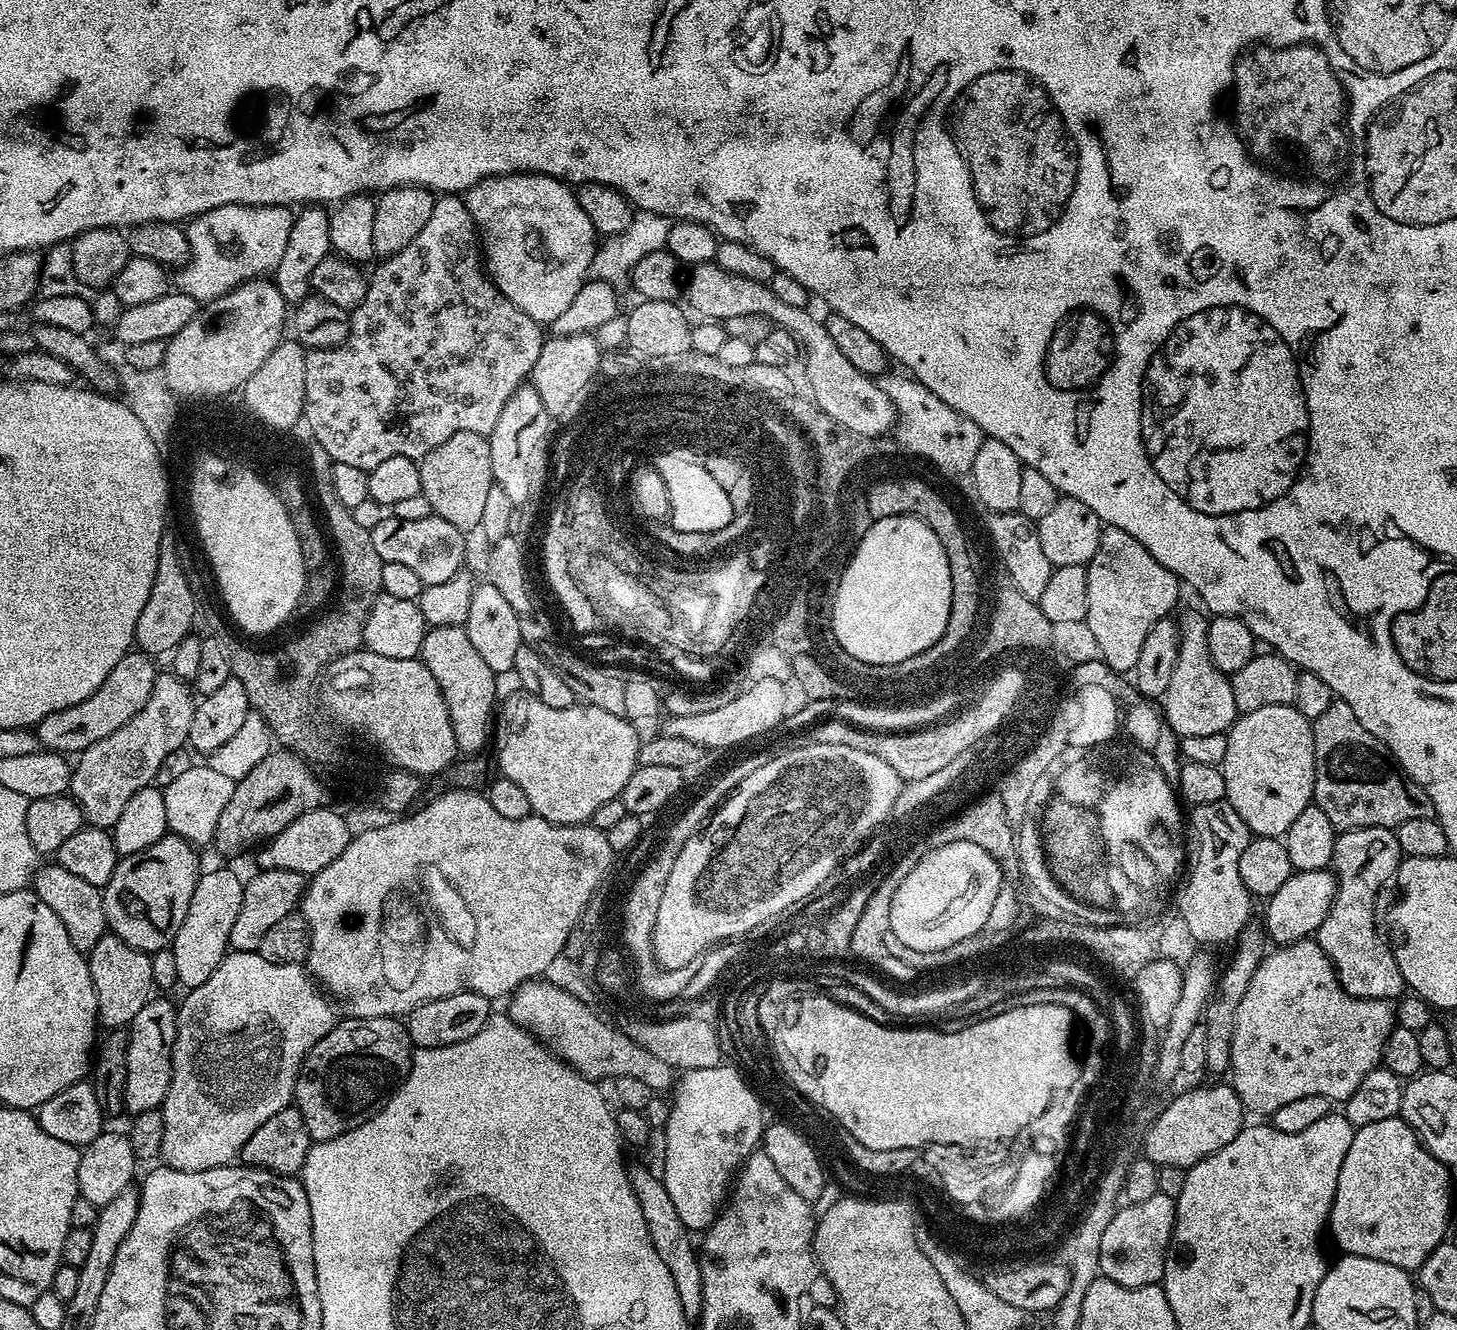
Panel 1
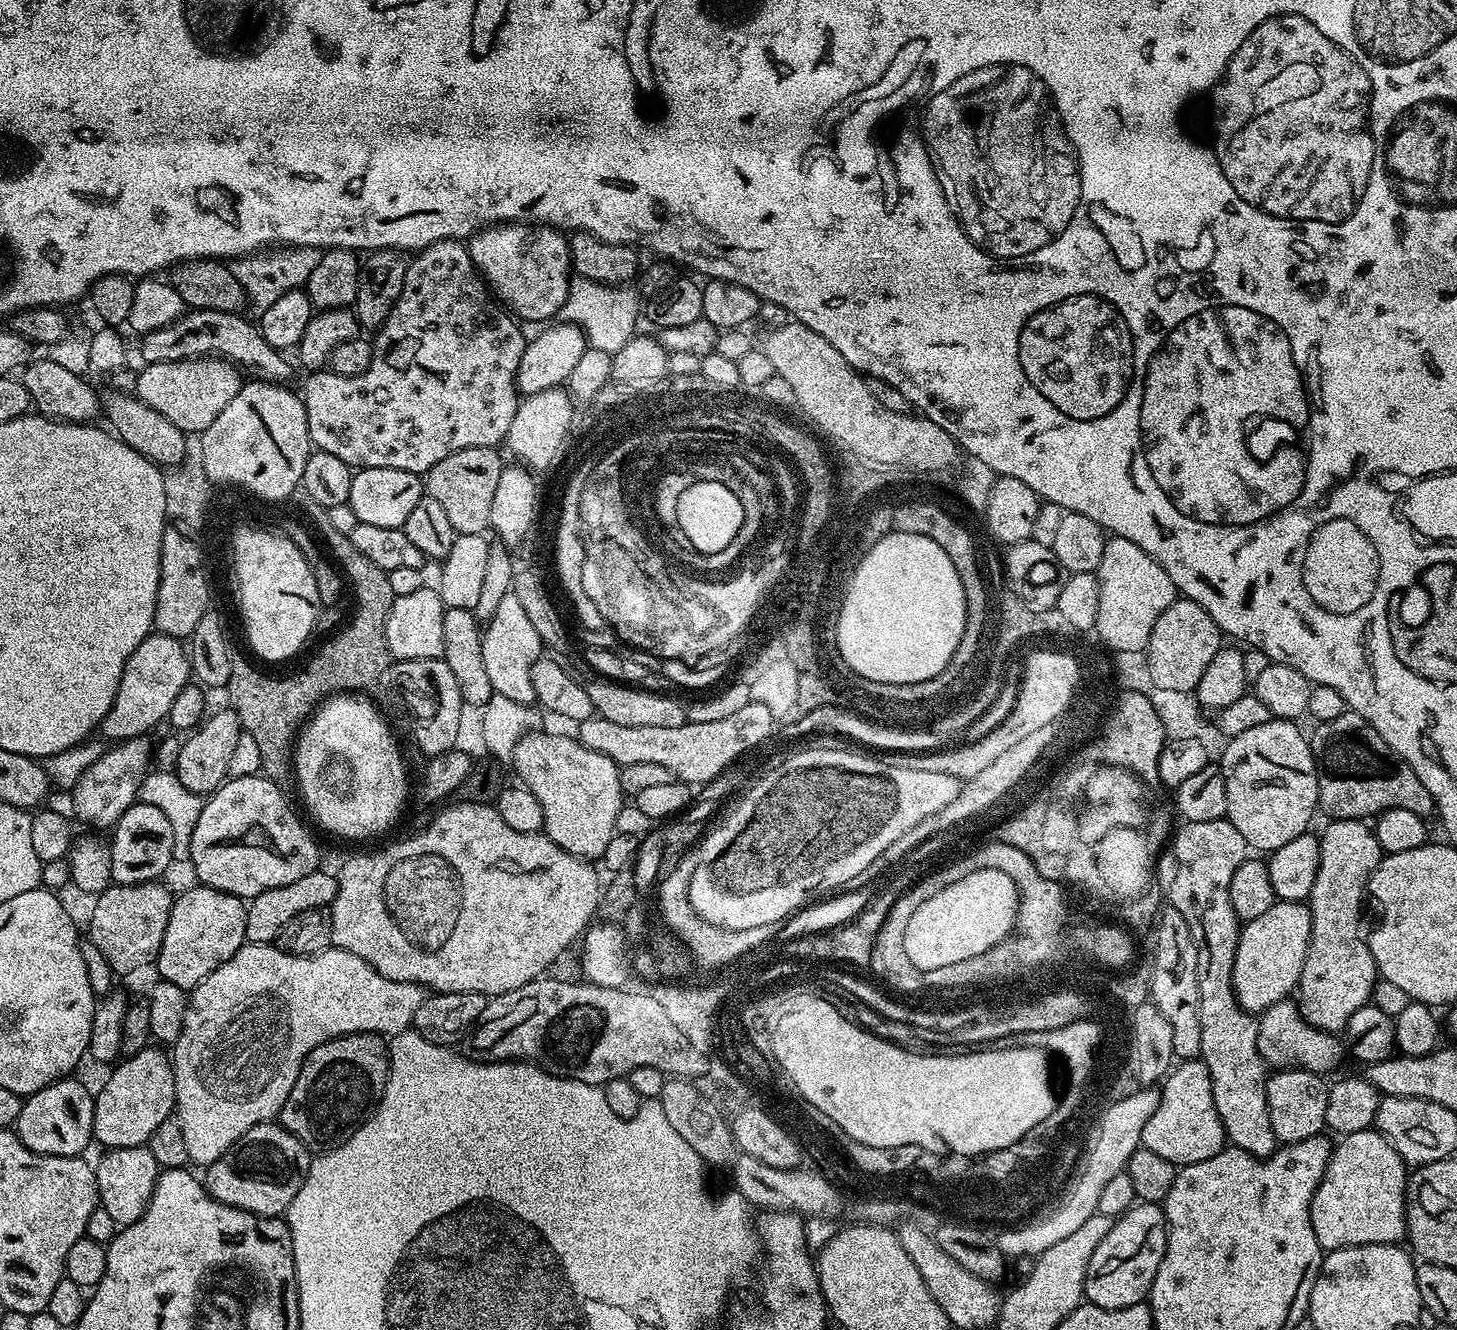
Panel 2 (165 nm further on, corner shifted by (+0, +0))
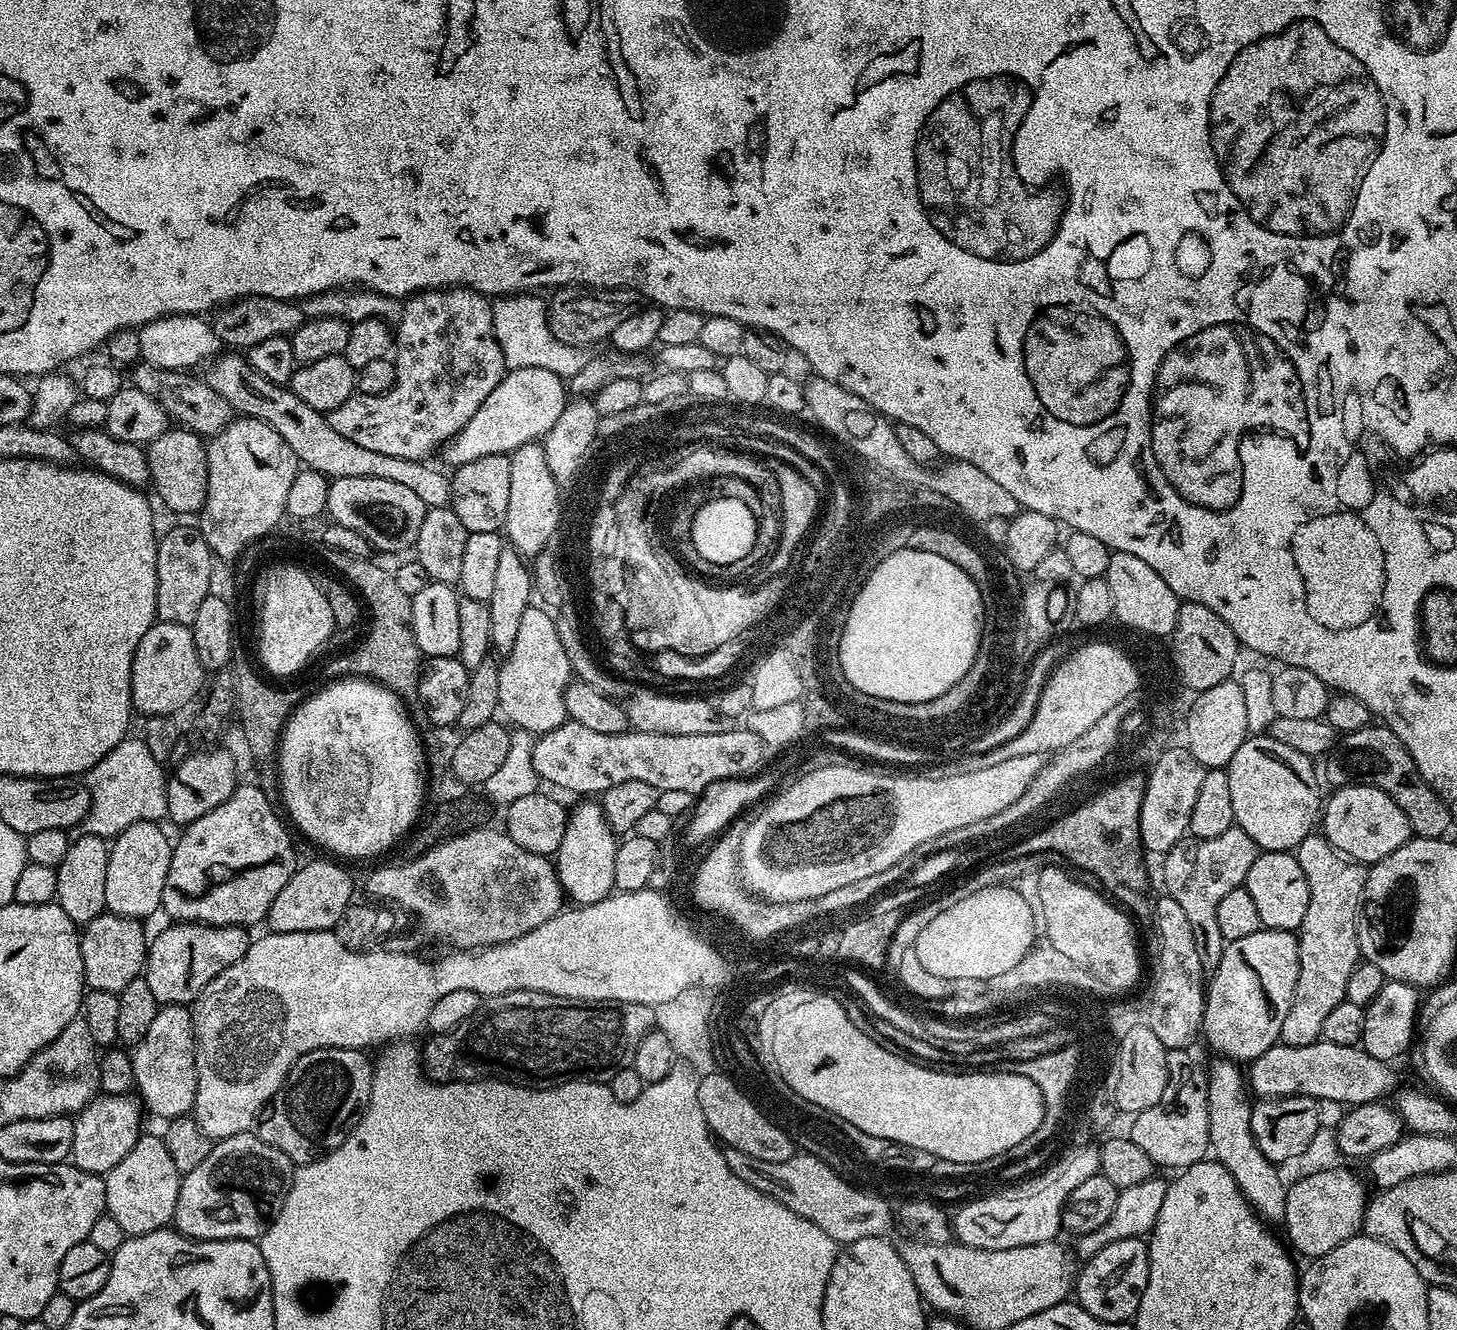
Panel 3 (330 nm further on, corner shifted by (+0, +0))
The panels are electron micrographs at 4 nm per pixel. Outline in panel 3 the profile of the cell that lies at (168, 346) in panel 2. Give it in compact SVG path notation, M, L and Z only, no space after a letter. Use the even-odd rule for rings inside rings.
M228 350L217 355L207 368L208 373L203 373L203 381L213 387L237 413L258 418L278 430L303 467L318 470L332 480L386 478L390 482L398 482L398 486L407 486L414 494L418 494L418 498L422 498L428 508L442 508L451 501L449 477L443 476L432 462L378 454L375 450L358 446L358 442L350 442L350 438L342 438L342 434L334 434L334 426L330 426L325 413L314 410L314 406L306 406L302 398L293 394L291 387L270 382L270 378L262 378L262 374L248 364L247 355Z

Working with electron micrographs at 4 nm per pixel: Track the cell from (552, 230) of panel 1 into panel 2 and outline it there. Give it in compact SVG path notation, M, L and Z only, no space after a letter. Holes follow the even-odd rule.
M498 224L477 232L467 241L466 247L476 271L480 273L505 309L511 310L521 321L548 319L551 321L553 319L551 316L555 312L557 315L568 301L570 244L566 236L564 240L564 236L563 231L553 230L547 226L531 228L527 224Z

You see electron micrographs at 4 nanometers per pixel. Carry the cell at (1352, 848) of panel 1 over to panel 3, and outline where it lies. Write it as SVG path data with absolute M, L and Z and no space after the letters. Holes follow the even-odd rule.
M1312 831L1309 836L1302 838L1302 842L1294 850L1298 858L1298 866L1302 866L1302 874L1306 874L1306 882L1310 886L1310 906L1306 906L1306 918L1302 918L1298 929L1300 942L1300 977L1290 1002L1290 1010L1286 1014L1286 1022L1282 1022L1279 1043L1290 1046L1306 1046L1321 1039L1322 1022L1326 1014L1334 1006L1344 1000L1346 982L1350 974L1361 963L1360 943L1358 942L1358 917L1360 916L1360 902L1364 898L1364 883L1368 877L1368 868L1359 860L1338 851L1319 831Z

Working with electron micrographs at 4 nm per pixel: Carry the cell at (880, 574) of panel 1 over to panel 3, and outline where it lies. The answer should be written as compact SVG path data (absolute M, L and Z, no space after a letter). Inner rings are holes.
M934 554L930 560L898 560L892 556L892 564L882 561L874 570L876 575L876 588L874 582L868 580L868 588L864 588L864 596L856 600L856 608L852 608L852 620L848 620L849 636L844 636L844 672L847 673L850 685L866 695L902 703L930 702L939 695L945 695L955 683L963 676L967 676L974 662L975 654L980 649L981 621L984 618L983 599L980 597L978 586L973 577L967 576L953 562L947 561L940 564L940 557Z

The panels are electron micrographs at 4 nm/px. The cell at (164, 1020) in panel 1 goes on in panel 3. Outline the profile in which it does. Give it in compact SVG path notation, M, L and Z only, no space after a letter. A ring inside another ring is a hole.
M97 1095L84 1107L72 1120L74 1126L74 1142L72 1143L71 1163L77 1168L87 1172L106 1174L134 1150L134 1146L140 1141L142 1129L140 1129L140 1112L142 1104L135 1095L105 1096Z

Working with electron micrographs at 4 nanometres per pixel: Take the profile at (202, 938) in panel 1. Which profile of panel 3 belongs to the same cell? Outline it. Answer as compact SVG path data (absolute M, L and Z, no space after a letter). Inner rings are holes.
M172 922L156 937L151 937L142 978L150 986L157 1005L191 1005L202 994L202 990L226 966L234 966L242 954L246 954L250 943L249 929L244 926L227 924L198 924L195 922Z

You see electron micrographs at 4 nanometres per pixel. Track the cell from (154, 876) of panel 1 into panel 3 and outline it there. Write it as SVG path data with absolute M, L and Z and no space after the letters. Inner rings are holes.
M110 911L83 925L80 932L80 949L84 982L91 990L106 990L119 994L130 982L134 982L144 971L149 941L144 940L145 925L139 920L127 920Z

